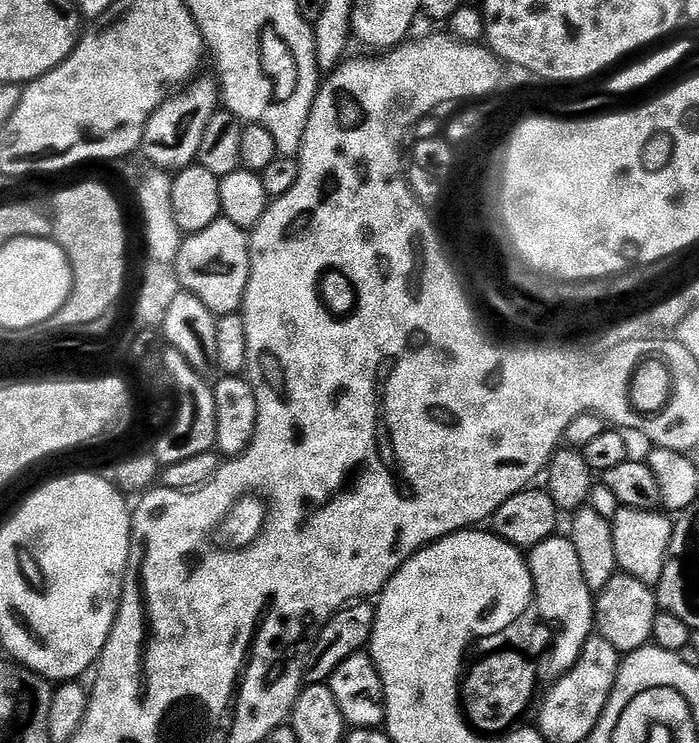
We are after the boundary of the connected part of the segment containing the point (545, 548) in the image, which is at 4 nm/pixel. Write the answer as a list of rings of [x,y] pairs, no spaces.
[[[557,534],[543,540],[527,553],[526,559],[532,579],[536,581],[540,593],[540,608],[543,608],[544,617],[552,624],[553,633],[558,638],[551,667],[543,675],[544,683],[547,683],[556,673],[565,676],[571,670],[574,662],[578,662],[582,654],[582,646],[586,646],[588,637],[593,635],[594,593],[582,574],[578,550],[574,550],[567,535]]]

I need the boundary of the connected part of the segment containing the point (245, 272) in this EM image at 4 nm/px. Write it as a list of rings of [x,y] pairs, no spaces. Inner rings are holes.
[[[221,218],[210,222],[206,230],[183,237],[174,263],[174,275],[180,281],[181,289],[202,298],[213,316],[231,316],[244,307],[251,261],[249,233],[234,226],[234,222]]]

